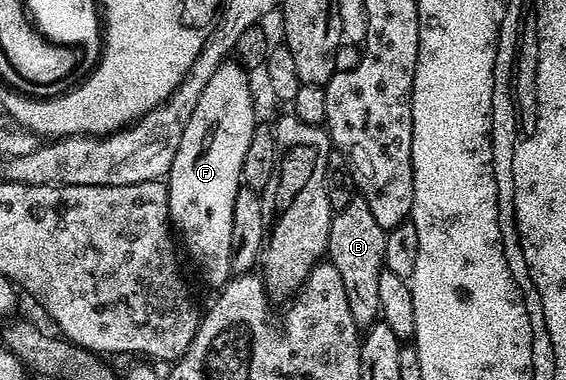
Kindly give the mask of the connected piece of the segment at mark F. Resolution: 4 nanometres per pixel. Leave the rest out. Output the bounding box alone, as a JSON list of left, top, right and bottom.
[167,62,259,290]

